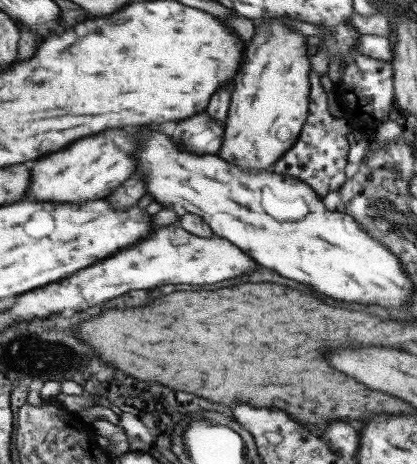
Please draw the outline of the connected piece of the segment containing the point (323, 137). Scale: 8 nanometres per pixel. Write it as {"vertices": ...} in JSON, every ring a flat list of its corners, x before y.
{"vertices":[[311,69,311,103,309,103,309,117,307,123,301,131,301,135,291,150,287,151,277,163,272,171,280,174,289,174,299,178,313,186,315,192,323,197,327,193,339,190,347,180,345,169,347,169,347,159,349,159,349,139,347,135,354,128,354,123,347,119,336,118,329,109,327,103,327,93,321,85,319,74]]}

